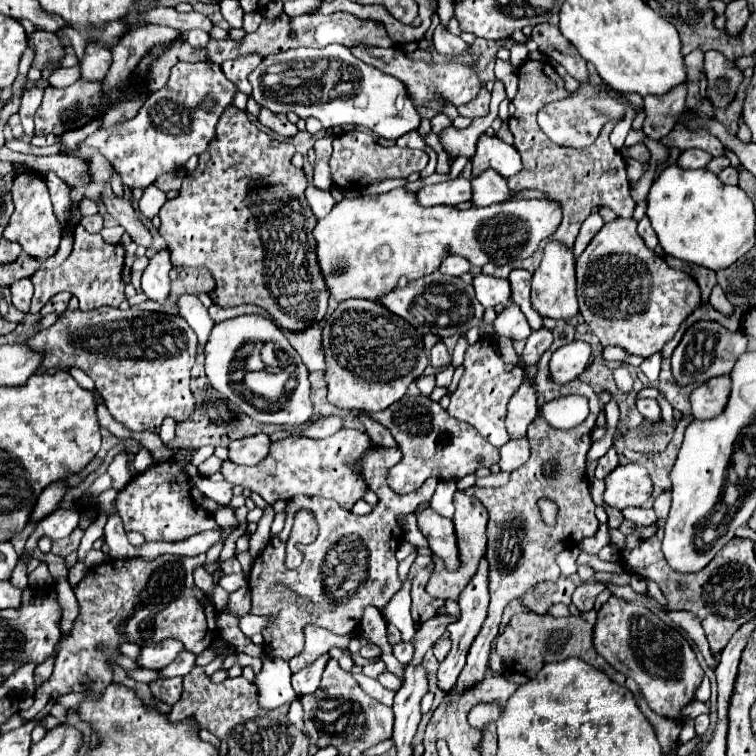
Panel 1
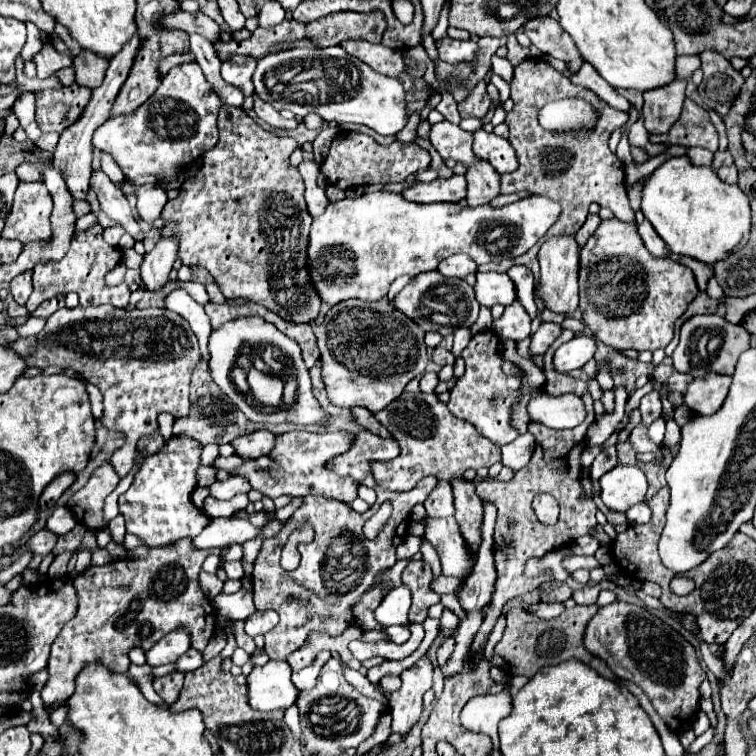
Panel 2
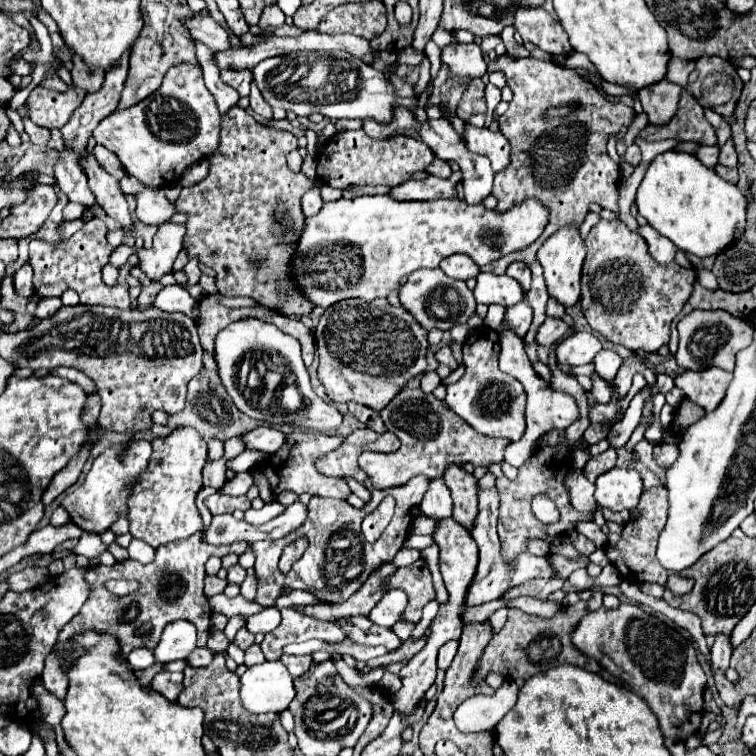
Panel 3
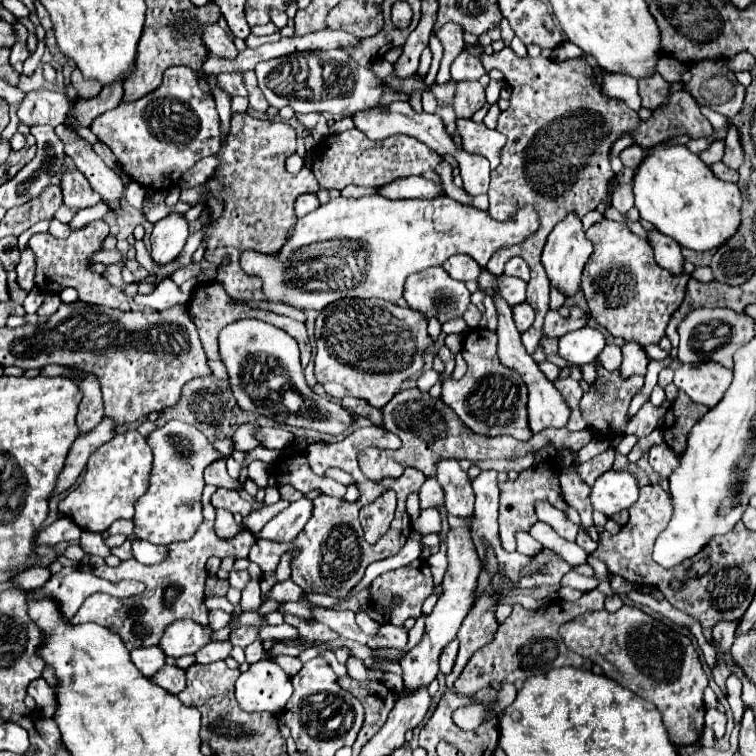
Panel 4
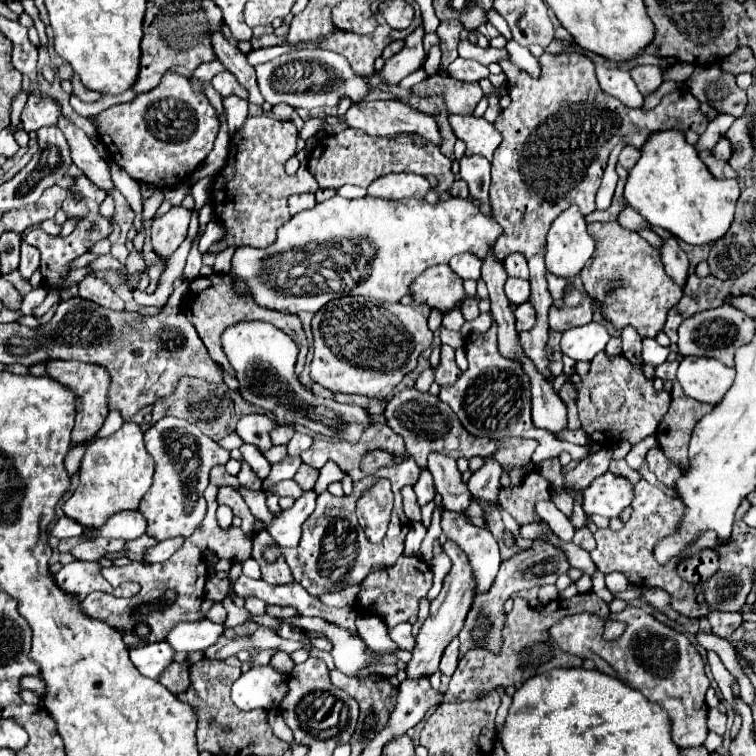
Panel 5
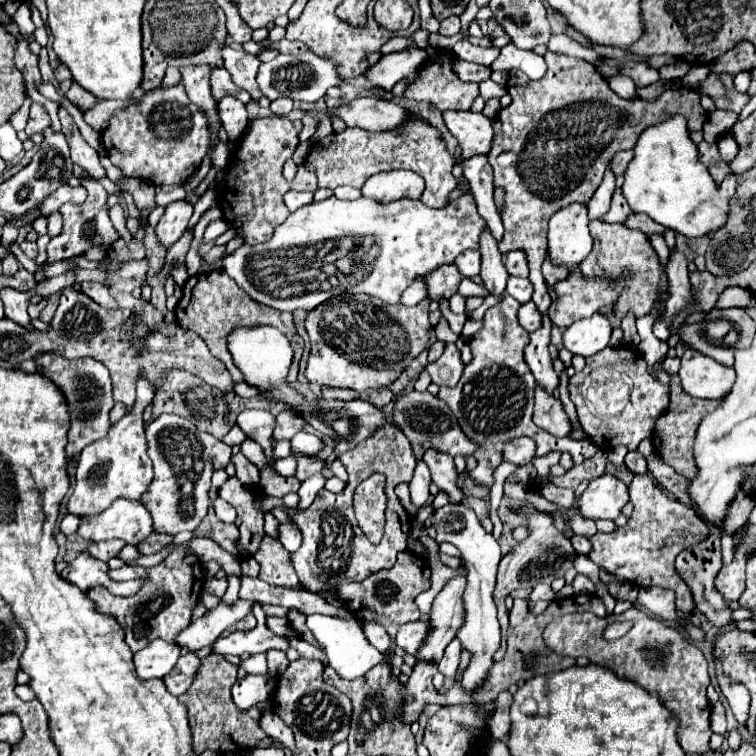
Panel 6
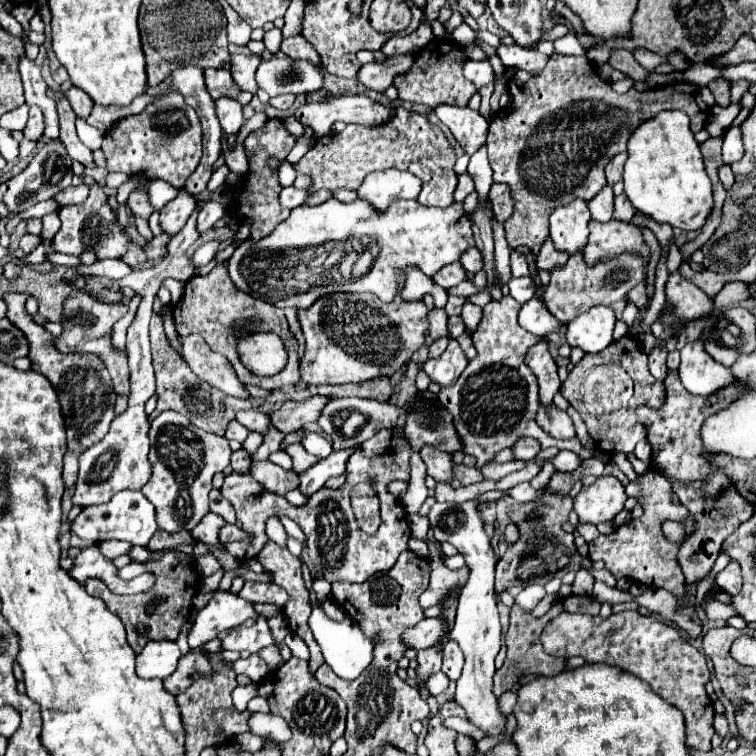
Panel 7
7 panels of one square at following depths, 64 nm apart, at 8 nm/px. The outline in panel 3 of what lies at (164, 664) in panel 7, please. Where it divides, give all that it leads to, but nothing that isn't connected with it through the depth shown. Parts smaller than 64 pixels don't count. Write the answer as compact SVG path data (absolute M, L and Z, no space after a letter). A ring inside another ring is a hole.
M136 648L134 652L130 652L128 654L128 662L132 664L132 668L138 668L138 670L144 670L144 668L156 664L154 652L148 650L148 648Z

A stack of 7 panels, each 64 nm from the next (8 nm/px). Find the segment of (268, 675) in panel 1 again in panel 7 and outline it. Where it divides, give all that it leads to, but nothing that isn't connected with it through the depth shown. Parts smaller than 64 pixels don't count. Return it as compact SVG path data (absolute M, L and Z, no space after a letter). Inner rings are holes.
M248 684L248 686L236 686L232 692L232 700L234 700L234 708L238 712L246 710L246 704L250 698L256 696L256 684Z

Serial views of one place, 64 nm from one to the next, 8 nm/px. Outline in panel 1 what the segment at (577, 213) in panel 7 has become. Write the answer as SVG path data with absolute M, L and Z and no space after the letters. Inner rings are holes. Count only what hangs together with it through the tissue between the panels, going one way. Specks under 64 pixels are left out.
M554 240L546 244L542 262L532 278L532 306L538 310L540 316L568 320L578 314L574 268L576 268L576 260L574 260L572 248L566 248L566 244L558 244Z

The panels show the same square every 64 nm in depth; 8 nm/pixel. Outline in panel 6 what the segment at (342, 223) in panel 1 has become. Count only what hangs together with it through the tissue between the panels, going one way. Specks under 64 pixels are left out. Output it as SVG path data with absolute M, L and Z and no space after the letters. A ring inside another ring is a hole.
M470 194L452 200L444 208L428 208L420 200L408 198L378 204L372 198L344 202L332 196L292 212L268 242L258 246L244 244L228 254L222 260L222 270L256 302L276 310L314 310L328 298L348 290L366 290L366 294L382 298L386 304L396 304L416 276L426 276L426 272L434 272L438 266L452 264L464 250L478 248L478 238L484 228L486 222L476 212ZM344 238L372 256L372 272L366 276L366 284L352 288L346 280L338 280L338 286L334 286L322 270L324 256Z

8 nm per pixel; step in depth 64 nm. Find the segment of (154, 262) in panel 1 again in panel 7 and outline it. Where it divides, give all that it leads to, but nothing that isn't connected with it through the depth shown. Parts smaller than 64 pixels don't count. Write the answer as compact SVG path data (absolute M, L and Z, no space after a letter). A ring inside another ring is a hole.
M180 188L178 196L174 200L170 200L160 210L160 226L164 228L164 232L174 236L186 224L186 220L192 214L194 206L196 206L194 196L186 188Z

